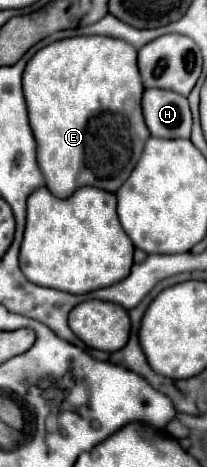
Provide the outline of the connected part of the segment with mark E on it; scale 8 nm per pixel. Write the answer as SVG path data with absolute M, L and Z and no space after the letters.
M76 35L76 37L70 37L70 39L62 39L62 41L56 41L56 43L46 45L44 49L40 49L28 61L28 65L24 69L22 83L24 83L26 103L28 103L30 125L32 125L36 143L38 143L38 165L40 165L44 177L46 177L46 187L56 197L70 197L76 189L80 189L84 185L98 187L98 189L104 189L104 191L114 193L130 177L134 165L138 163L138 159L142 155L142 147L144 147L146 139L150 137L150 131L148 131L148 127L144 123L144 117L142 117L142 105L140 105L144 87L142 87L138 65L136 65L136 49L132 49L132 45L128 45L126 41L120 41L120 39L114 39L114 37L104 37L104 35Z

